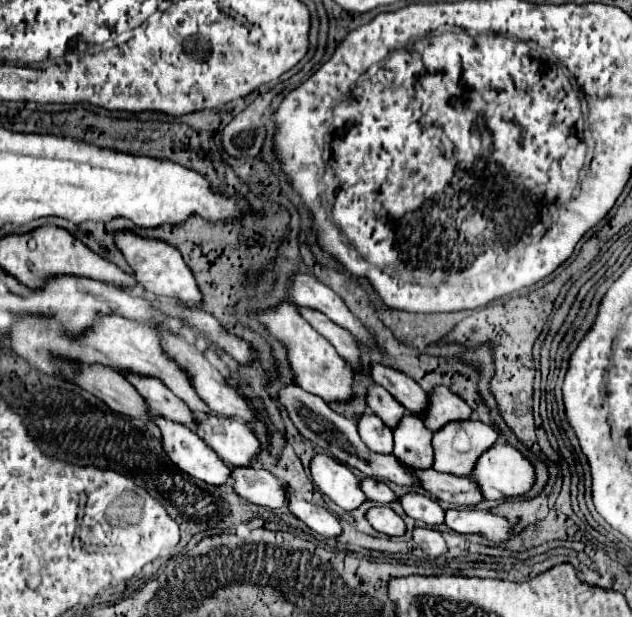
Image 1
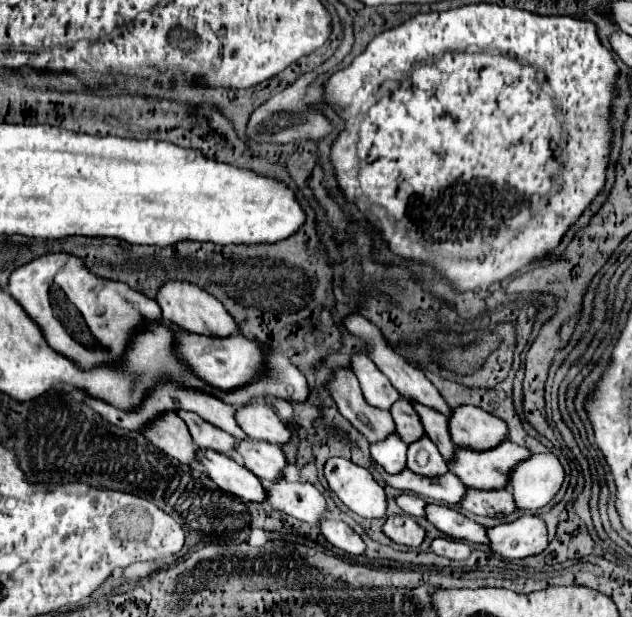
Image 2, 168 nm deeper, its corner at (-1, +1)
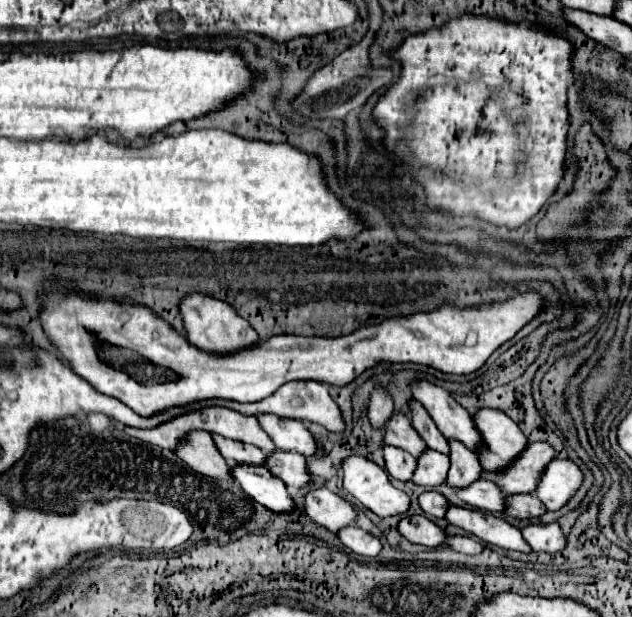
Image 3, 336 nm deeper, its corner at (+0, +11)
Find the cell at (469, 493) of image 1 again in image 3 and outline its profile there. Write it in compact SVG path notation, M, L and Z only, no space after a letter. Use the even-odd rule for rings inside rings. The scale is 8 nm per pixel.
M507 494L505 496L505 508L501 514L525 520L525 518L537 518L545 510L547 508L533 494Z

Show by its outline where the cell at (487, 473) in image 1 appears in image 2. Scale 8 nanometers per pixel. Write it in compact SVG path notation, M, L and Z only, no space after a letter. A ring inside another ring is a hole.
M534 454L532 458L520 462L514 468L514 476L508 482L508 490L514 494L514 500L518 500L520 510L538 510L552 502L564 482L564 476L566 472L554 454Z

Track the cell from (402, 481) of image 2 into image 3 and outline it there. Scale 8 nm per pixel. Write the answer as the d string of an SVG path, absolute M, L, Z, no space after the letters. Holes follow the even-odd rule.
M477 480L477 482L469 484L469 488L455 488L455 492L471 508L485 510L485 512L503 510L503 492L493 482Z

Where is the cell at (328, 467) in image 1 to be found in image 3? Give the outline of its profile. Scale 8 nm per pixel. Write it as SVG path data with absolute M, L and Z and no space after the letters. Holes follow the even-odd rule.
M349 456L343 460L341 464L341 472L343 472L343 488L357 498L365 508L369 508L371 512L375 512L377 516L385 518L385 516L397 516L403 514L409 508L409 498L405 492L397 490L389 480L387 480L387 472L377 466L373 460L365 458L365 456Z

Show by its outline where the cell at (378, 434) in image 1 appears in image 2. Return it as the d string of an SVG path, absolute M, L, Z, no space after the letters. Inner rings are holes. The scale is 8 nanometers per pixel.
M394 434L394 438L386 438L386 442L378 442L378 446L370 446L374 462L388 474L400 474L406 468L406 450L408 446L398 434Z

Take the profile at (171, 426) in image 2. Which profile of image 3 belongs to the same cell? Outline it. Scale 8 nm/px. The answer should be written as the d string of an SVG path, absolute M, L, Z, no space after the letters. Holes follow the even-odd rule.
M191 432L185 436L185 444L177 448L177 456L199 474L223 480L229 478L229 466L215 448L209 432Z

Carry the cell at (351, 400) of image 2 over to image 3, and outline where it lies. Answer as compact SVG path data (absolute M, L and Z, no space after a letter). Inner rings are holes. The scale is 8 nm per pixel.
M393 412L391 418L385 422L383 440L385 440L385 444L391 444L391 446L397 446L397 448L411 452L415 458L427 448L427 444L413 430L409 418L401 412Z

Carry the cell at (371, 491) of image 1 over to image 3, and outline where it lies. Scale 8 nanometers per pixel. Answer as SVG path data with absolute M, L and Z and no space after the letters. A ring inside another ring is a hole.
M429 490L429 492L423 492L419 496L419 506L423 508L425 514L435 516L435 518L443 518L449 502L447 502L447 498L443 494L439 494L435 490Z

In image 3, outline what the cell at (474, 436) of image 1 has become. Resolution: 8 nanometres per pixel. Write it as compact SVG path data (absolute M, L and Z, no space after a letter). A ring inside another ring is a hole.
M529 442L529 448L509 464L509 468L501 468L501 472L481 470L481 480L493 480L493 484L501 484L505 494L519 494L519 492L533 492L543 472L545 464L555 456L553 448L545 442Z

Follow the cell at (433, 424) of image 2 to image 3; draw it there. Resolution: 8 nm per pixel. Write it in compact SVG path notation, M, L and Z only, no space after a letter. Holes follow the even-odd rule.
M447 440L447 444L449 444L449 460L451 460L451 468L447 476L449 486L465 488L479 478L481 472L479 458L473 450L465 448L465 444L461 444L459 440Z

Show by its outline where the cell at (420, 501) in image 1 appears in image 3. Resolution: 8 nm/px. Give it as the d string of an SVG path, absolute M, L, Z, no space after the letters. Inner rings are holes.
M449 504L445 520L465 532L477 536L487 544L495 544L503 550L517 550L517 552L531 552L529 544L523 540L521 530L511 526L501 516L493 516L491 512L477 512L473 508L461 508Z

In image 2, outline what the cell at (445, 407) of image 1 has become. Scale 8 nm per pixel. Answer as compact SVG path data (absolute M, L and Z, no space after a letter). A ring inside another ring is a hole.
M476 406L456 408L448 422L450 434L458 448L486 452L500 446L508 438L506 422Z

